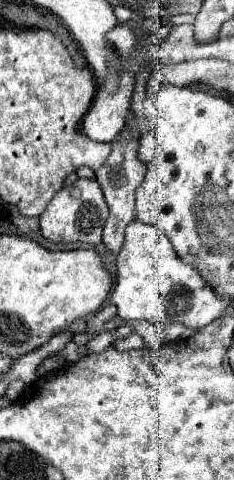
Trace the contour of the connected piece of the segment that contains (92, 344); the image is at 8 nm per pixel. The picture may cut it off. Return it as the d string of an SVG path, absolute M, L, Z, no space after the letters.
M105 332L97 335L93 340L88 342L87 347L89 353L99 353L111 344L113 344L113 336L111 336L111 332Z

